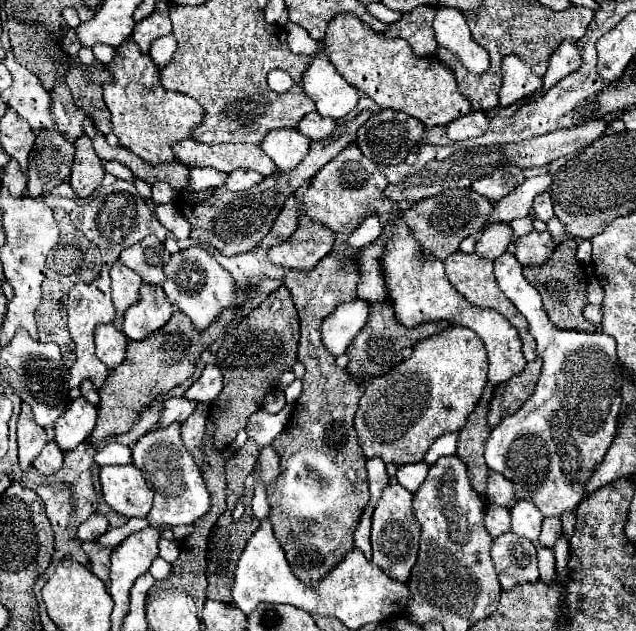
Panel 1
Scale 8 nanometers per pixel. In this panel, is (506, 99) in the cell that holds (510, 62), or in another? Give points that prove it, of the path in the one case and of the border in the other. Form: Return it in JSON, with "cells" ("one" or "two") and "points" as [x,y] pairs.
{"cells":"one","points":[[510,81]]}

